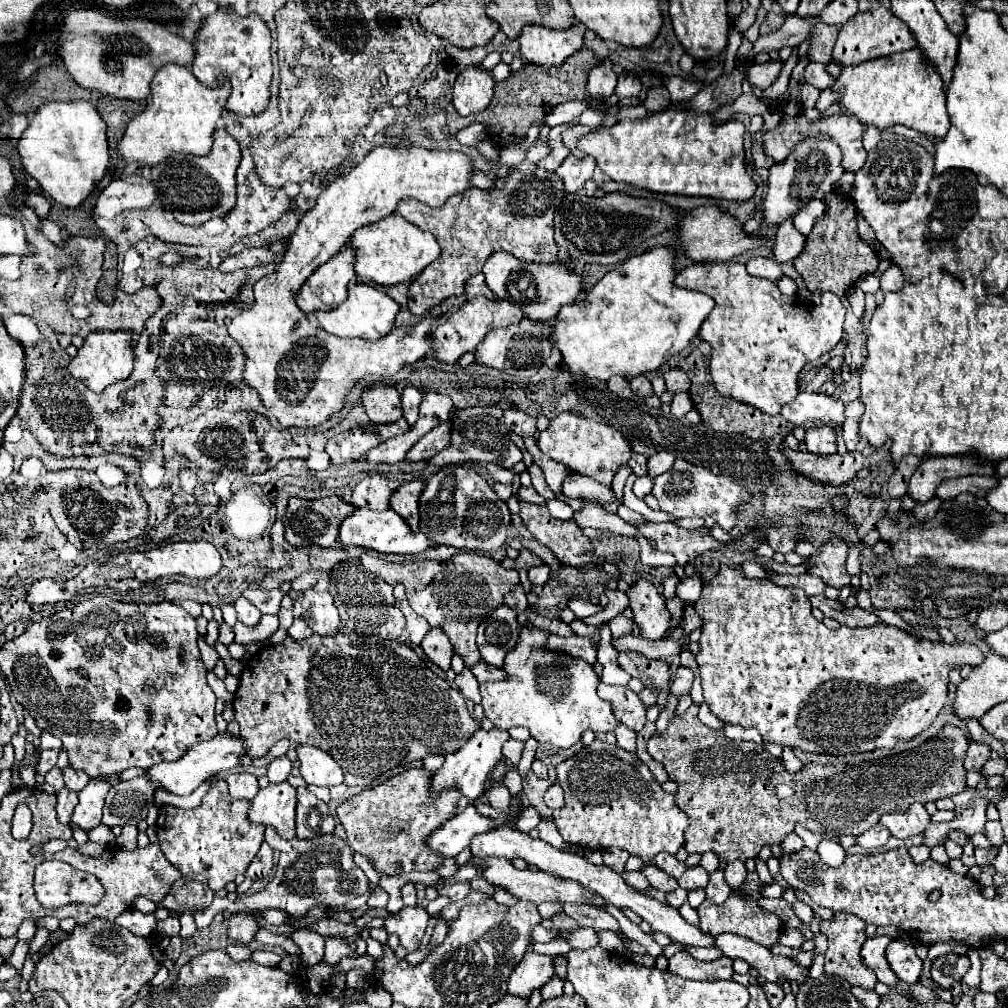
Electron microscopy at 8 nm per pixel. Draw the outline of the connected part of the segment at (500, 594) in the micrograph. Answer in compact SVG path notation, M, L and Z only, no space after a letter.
M463 551L445 561L443 573L431 581L423 591L407 591L407 601L415 613L425 617L431 627L441 627L453 645L453 653L465 661L465 667L475 665L481 653L475 645L475 635L479 621L493 613L501 603L505 593L509 593L519 583L519 573L515 569L503 569L499 561L473 551Z

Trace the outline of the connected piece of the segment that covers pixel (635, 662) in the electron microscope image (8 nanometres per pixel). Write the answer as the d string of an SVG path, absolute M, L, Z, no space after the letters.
M637 651L619 653L619 665L631 675L637 677L647 689L657 689L657 707L663 709L667 705L667 683L671 681L671 671L665 661L653 661Z

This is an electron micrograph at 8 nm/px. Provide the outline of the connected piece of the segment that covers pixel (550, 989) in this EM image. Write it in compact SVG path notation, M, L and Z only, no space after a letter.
M553 977L547 985L541 987L541 997L543 997L543 1001L549 999L549 997L561 997L561 993L563 993L563 981L561 981L559 977Z

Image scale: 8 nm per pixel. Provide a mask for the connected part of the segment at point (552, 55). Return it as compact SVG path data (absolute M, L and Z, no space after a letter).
M577 23L571 29L555 31L539 25L527 25L519 37L521 59L531 65L553 67L561 65L567 57L583 47L587 27Z

